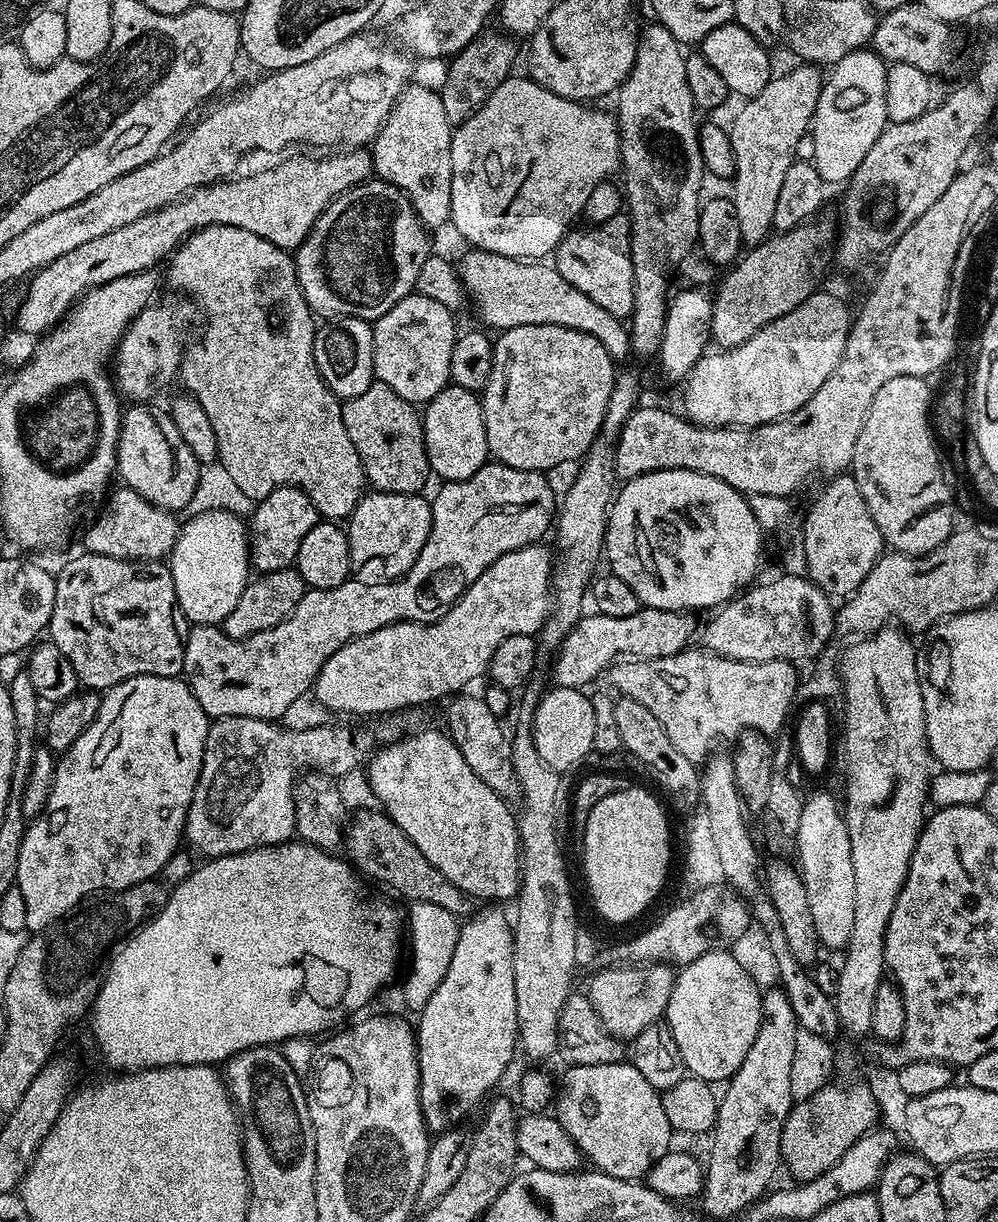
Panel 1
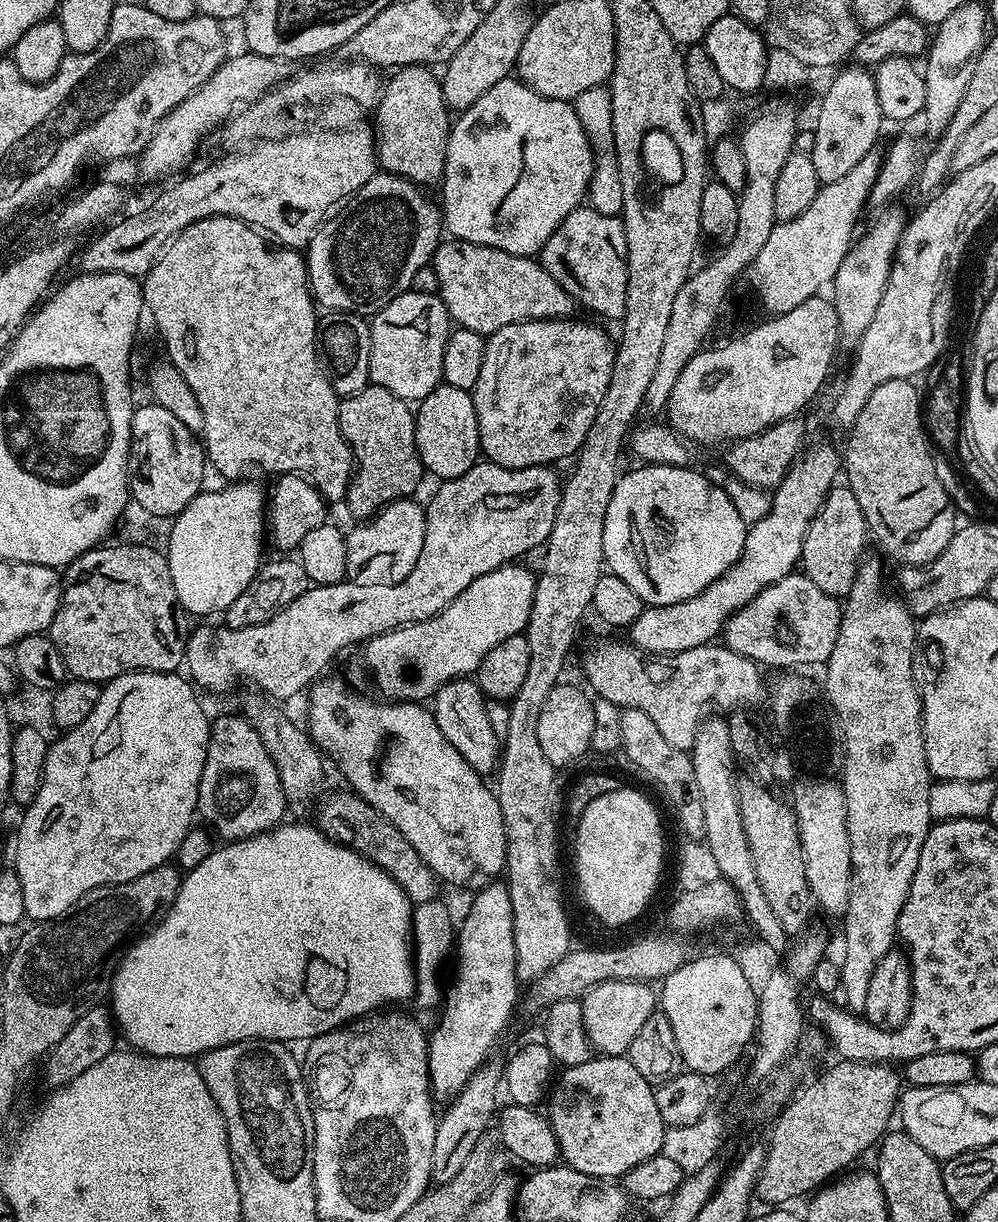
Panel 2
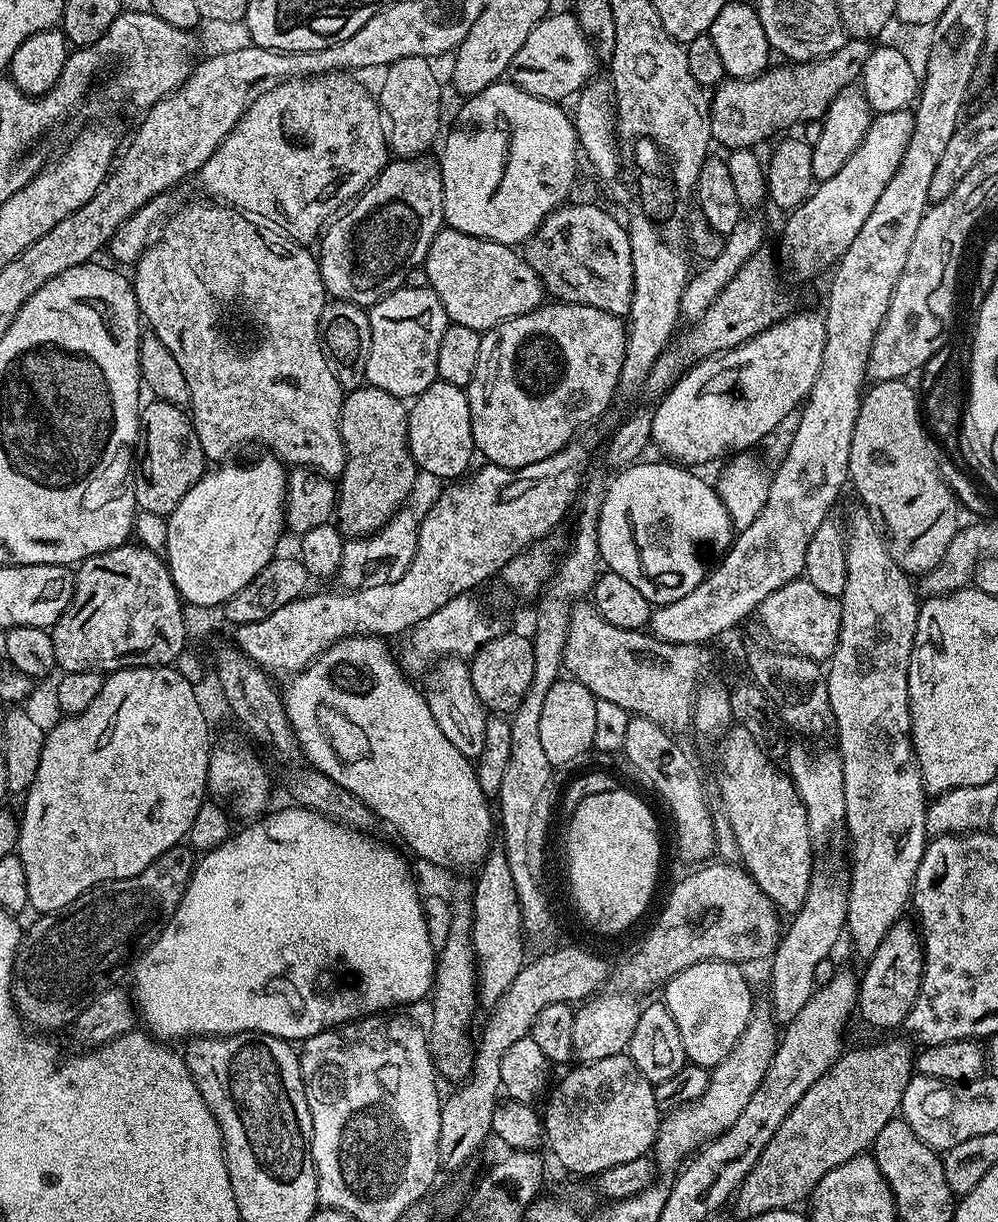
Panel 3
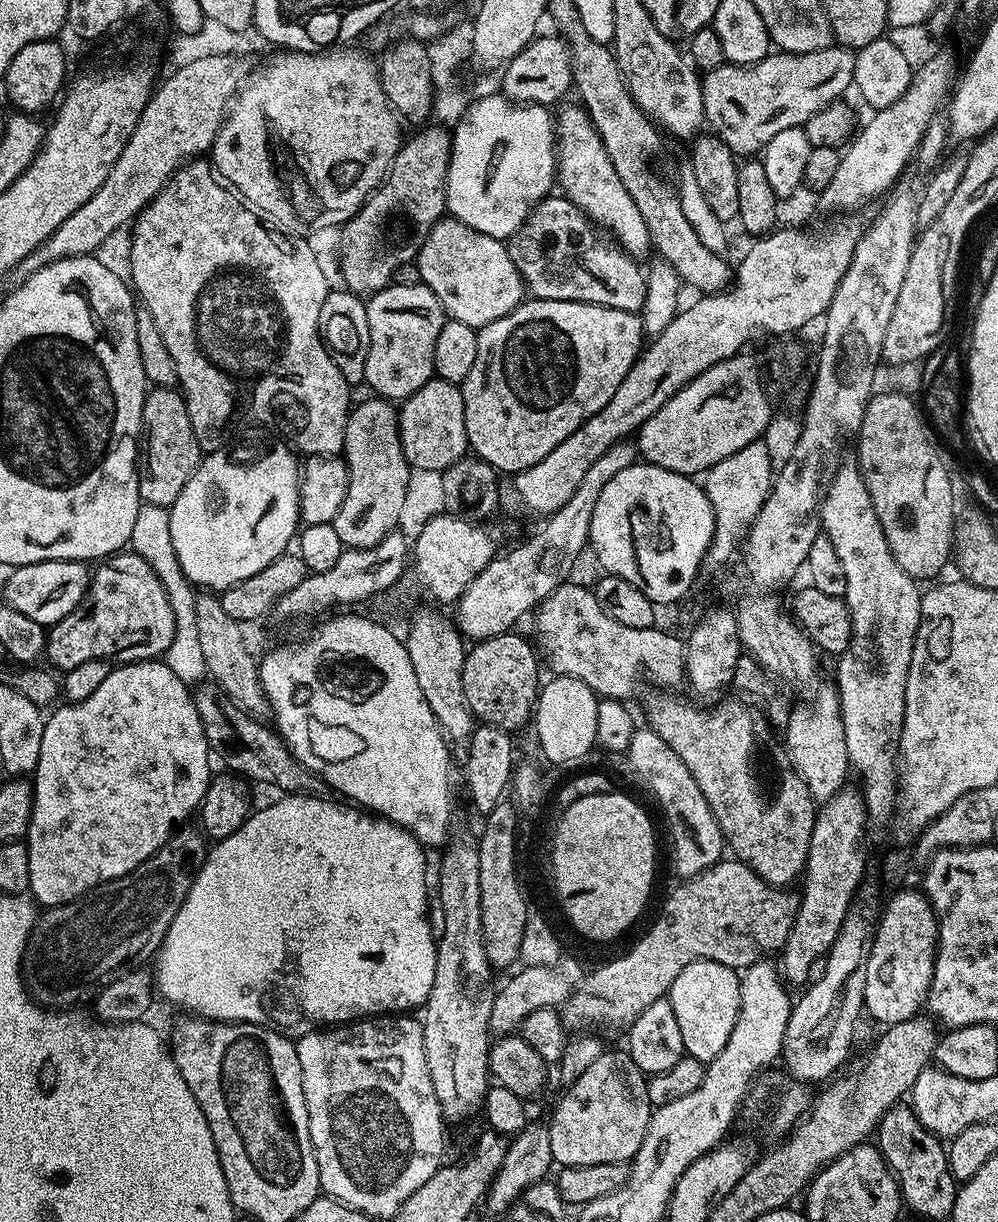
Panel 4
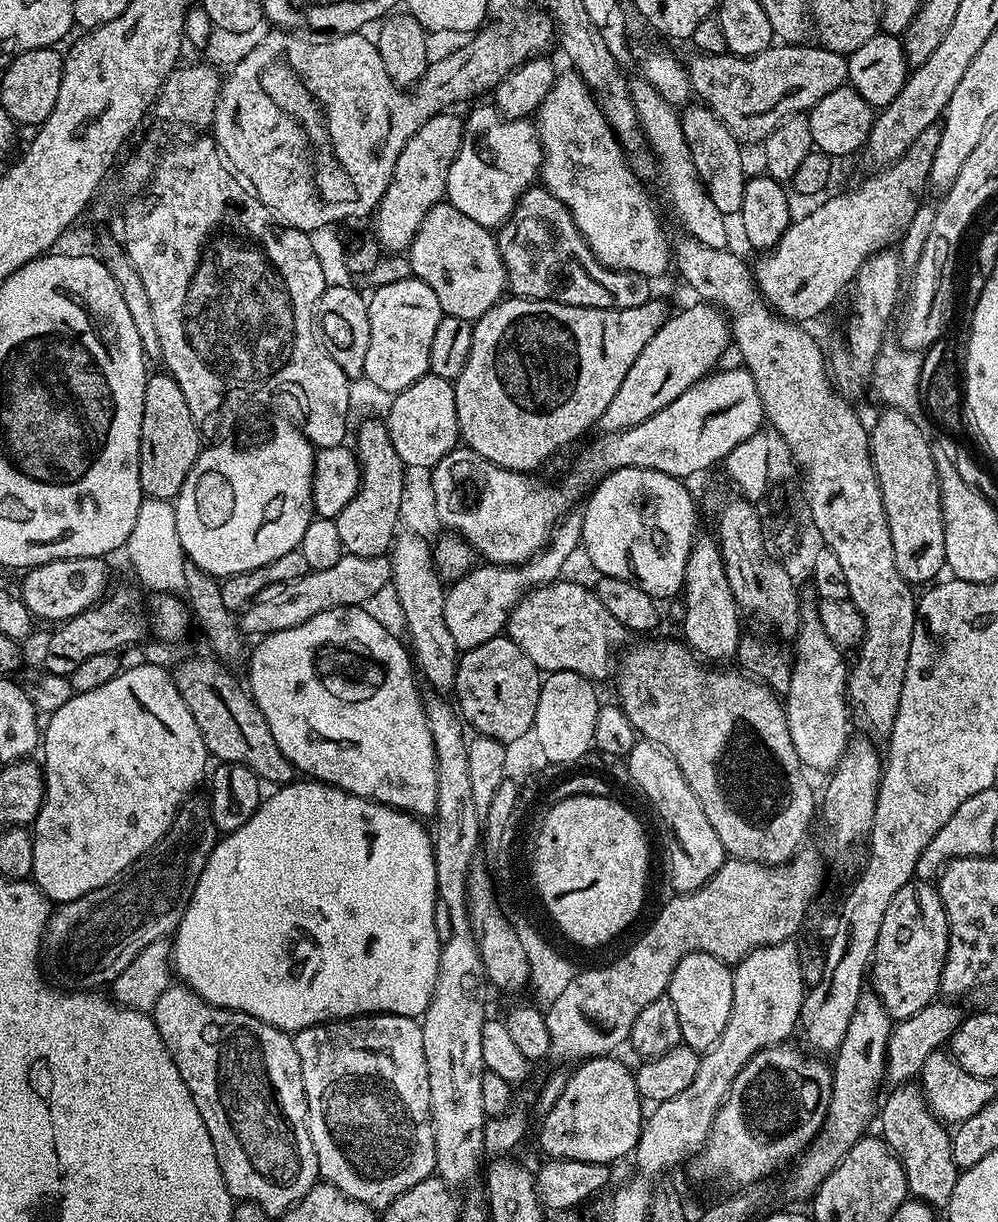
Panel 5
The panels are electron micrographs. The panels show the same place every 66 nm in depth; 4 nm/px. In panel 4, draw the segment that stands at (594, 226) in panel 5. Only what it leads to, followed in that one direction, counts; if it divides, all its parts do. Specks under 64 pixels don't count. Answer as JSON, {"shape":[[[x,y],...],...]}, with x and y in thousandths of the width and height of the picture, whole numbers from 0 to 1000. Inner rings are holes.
{"shape":[[[580,84],[565,88],[555,95],[557,100],[557,146],[559,154],[570,164],[574,164],[584,173],[589,176],[590,180],[597,184],[598,187],[611,191],[630,209],[642,211],[654,202],[651,191],[647,188],[647,182],[643,180],[643,175],[639,175],[639,169],[635,169],[635,162],[623,152],[623,146],[619,146],[619,139],[615,139],[615,133],[611,126],[607,126],[607,119],[601,115],[599,106],[589,96],[589,91]]]}

